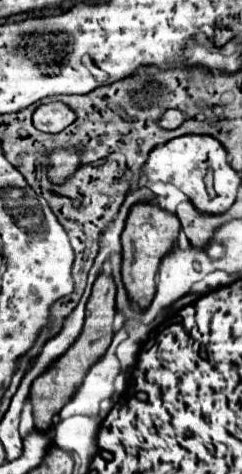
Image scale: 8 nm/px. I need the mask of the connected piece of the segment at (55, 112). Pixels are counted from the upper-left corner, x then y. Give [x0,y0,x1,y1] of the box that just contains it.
[33,103,75,133]

